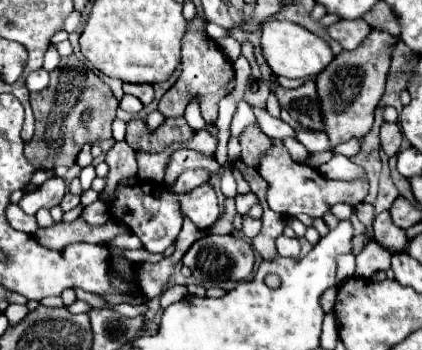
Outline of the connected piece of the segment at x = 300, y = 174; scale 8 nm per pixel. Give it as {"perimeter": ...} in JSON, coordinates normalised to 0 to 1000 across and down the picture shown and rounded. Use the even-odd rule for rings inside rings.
{"perimeter":[[[645,394],[645,417],[635,423],[635,434],[621,440],[611,469],[611,497],[635,520],[635,554],[630,554],[635,589],[668,617],[701,617],[720,606],[739,623],[749,617],[763,623],[791,583],[820,577],[829,589],[844,589],[872,554],[872,514],[863,509],[858,514],[777,514],[749,480],[697,463],[678,417],[659,394]]]}

